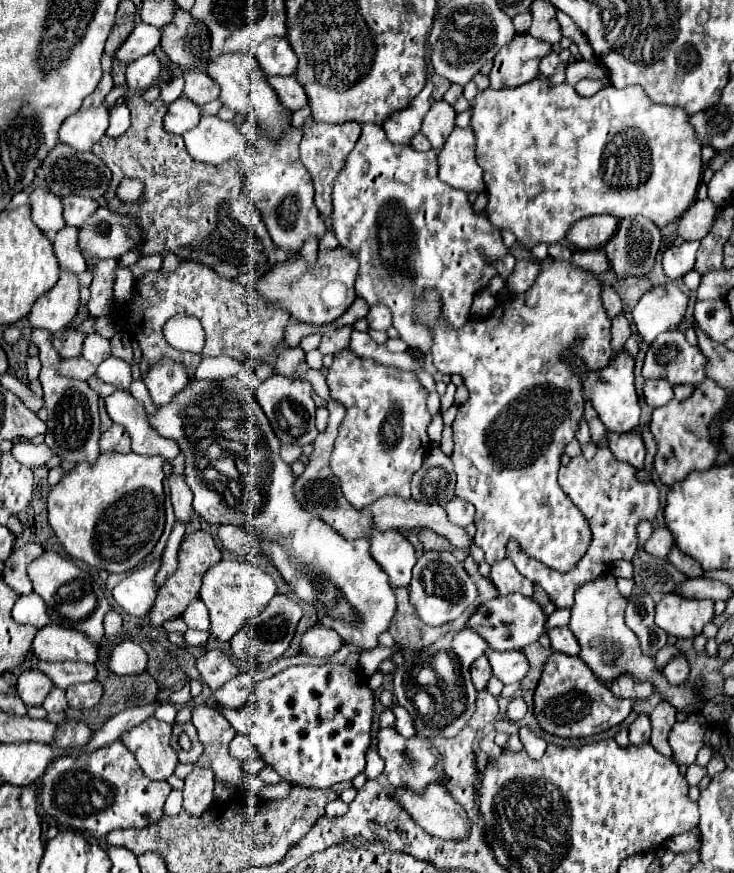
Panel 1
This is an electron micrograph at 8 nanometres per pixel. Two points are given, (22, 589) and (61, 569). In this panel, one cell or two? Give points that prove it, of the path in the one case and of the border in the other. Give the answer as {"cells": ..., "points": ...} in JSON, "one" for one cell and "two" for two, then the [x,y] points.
{"cells":"two","points":[[34,592],[32,581],[28,576],[28,568],[35,559],[42,556],[45,550]]}

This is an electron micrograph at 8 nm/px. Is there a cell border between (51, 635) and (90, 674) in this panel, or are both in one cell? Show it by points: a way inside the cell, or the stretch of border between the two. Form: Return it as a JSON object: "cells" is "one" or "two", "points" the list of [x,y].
{"cells":"two","points":[[39,661],[51,663],[56,663],[59,661],[76,661],[77,663],[95,665]]}

